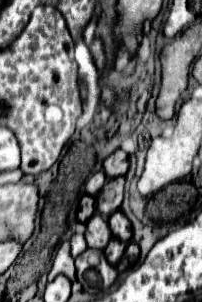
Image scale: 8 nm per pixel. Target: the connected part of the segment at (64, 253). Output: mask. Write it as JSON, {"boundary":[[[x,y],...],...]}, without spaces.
{"boundary":[[[62,241],[58,245],[58,251],[54,255],[54,261],[52,261],[52,269],[48,273],[48,281],[54,281],[56,275],[66,275],[68,279],[74,281],[76,277],[76,269],[74,269],[74,259],[70,255],[70,243],[68,241]]]}

